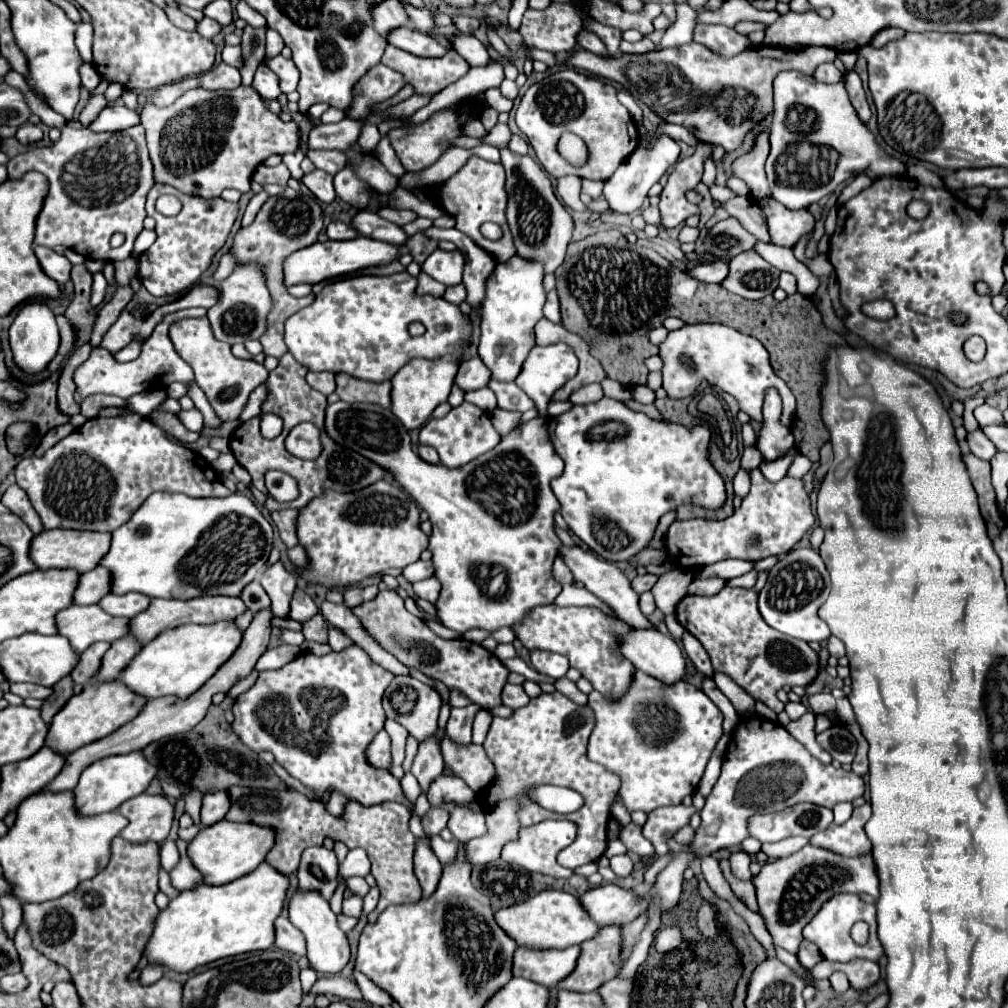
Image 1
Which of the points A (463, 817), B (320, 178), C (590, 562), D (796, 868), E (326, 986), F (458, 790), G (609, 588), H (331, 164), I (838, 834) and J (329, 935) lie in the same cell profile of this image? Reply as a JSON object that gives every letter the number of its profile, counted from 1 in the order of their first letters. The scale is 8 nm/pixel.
{"A":1,"B":2,"C":3,"D":4,"E":5,"F":6,"G":3,"H":7,"I":8,"J":9}

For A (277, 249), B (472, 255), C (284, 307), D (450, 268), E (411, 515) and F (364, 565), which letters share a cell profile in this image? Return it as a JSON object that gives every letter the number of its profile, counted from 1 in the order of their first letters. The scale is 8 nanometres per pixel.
{"A":1,"B":2,"C":1,"D":3,"E":4,"F":4}

